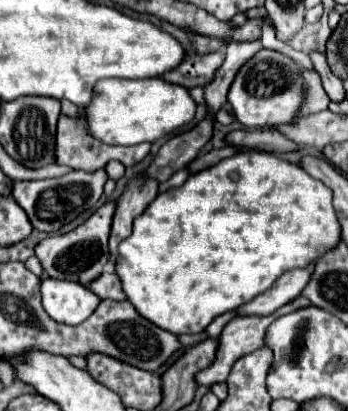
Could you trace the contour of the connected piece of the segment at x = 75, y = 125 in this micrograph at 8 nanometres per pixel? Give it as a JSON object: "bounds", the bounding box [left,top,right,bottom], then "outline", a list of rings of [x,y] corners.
{"bounds":[56,114,150,172],"outline":[[[60,114],[58,118],[58,132],[56,132],[56,162],[70,166],[74,170],[84,170],[84,172],[94,172],[98,168],[104,168],[110,160],[118,160],[124,166],[134,166],[138,162],[144,160],[144,156],[150,152],[150,142],[142,142],[138,146],[108,146],[102,144],[94,138],[90,138],[90,132],[86,130],[86,114],[82,114],[78,118],[70,118],[66,114]]]}

